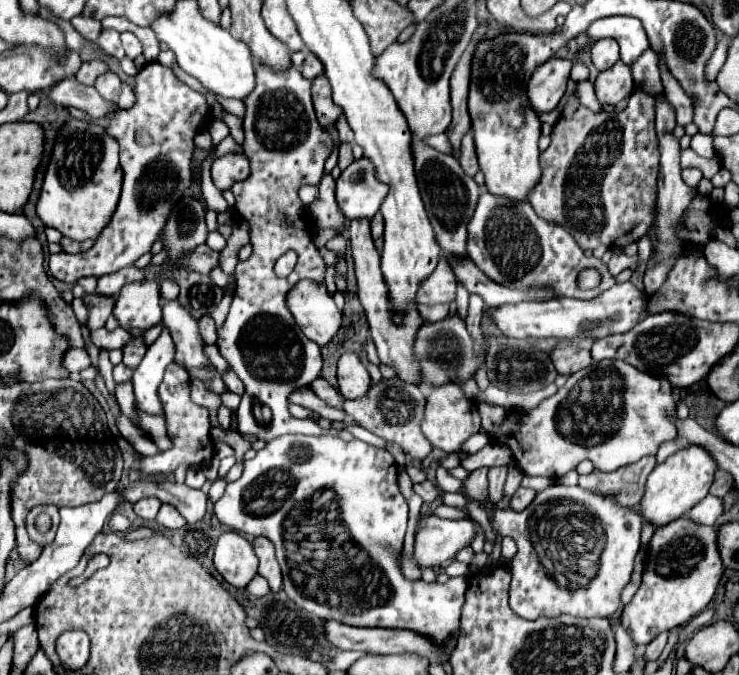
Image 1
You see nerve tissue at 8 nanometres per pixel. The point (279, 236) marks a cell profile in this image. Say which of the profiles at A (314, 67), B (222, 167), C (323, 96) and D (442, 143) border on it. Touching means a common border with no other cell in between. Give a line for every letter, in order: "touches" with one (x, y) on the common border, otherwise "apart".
A: touches (304, 75)
B: touches (249, 171)
C: touches (314, 107)
D: apart

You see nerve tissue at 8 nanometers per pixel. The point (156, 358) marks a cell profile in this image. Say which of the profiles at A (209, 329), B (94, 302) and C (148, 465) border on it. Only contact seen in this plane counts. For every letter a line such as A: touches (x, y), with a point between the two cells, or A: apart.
A: apart
B: apart
C: touches (159, 386)

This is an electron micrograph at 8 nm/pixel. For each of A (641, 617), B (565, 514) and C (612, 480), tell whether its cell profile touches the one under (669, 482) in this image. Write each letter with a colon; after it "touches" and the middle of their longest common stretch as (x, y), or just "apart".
A: touches (670, 522)
B: touches (640, 515)
C: touches (644, 485)

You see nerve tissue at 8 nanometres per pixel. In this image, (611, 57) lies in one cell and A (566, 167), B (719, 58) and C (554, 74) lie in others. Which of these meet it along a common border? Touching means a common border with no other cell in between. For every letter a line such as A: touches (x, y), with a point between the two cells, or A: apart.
A: apart
B: apart
C: apart

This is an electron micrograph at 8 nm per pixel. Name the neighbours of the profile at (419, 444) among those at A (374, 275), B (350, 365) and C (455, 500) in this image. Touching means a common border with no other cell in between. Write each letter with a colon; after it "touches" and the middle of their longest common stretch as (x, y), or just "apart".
A: touches (409, 382)
B: touches (360, 396)
C: apart

